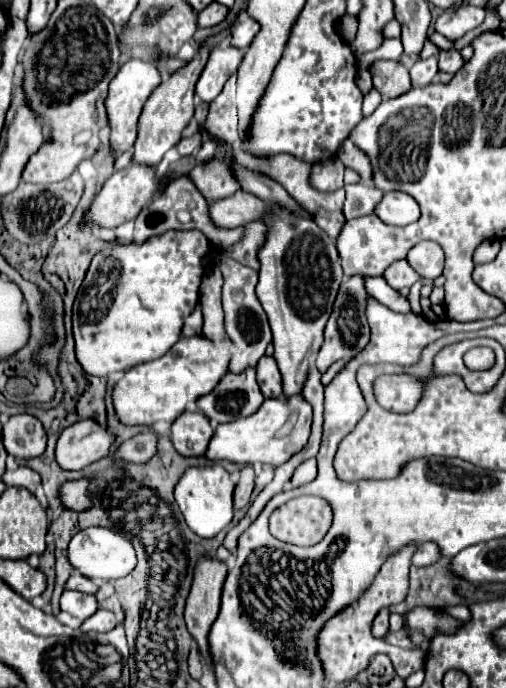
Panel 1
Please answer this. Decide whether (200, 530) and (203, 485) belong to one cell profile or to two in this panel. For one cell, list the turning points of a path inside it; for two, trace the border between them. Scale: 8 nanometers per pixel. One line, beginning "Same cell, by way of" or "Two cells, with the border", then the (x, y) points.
Same cell, by way of (200, 508)

